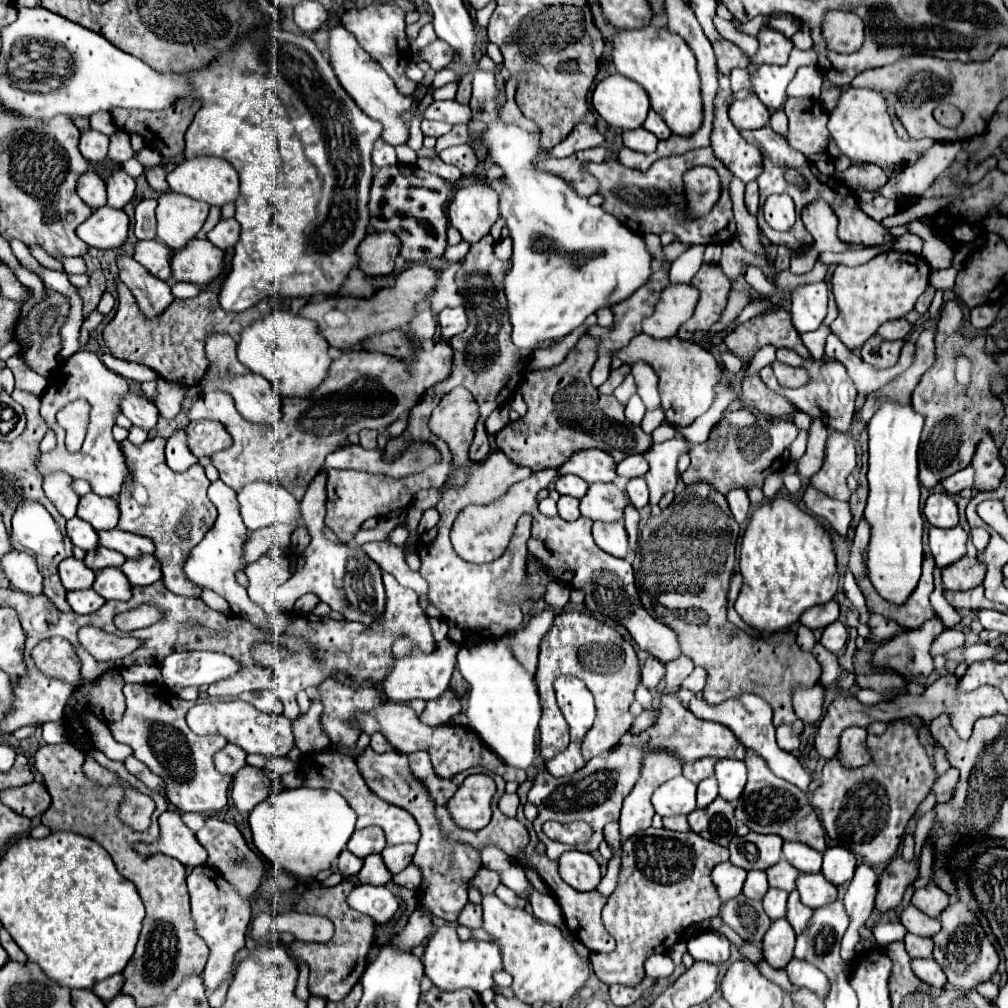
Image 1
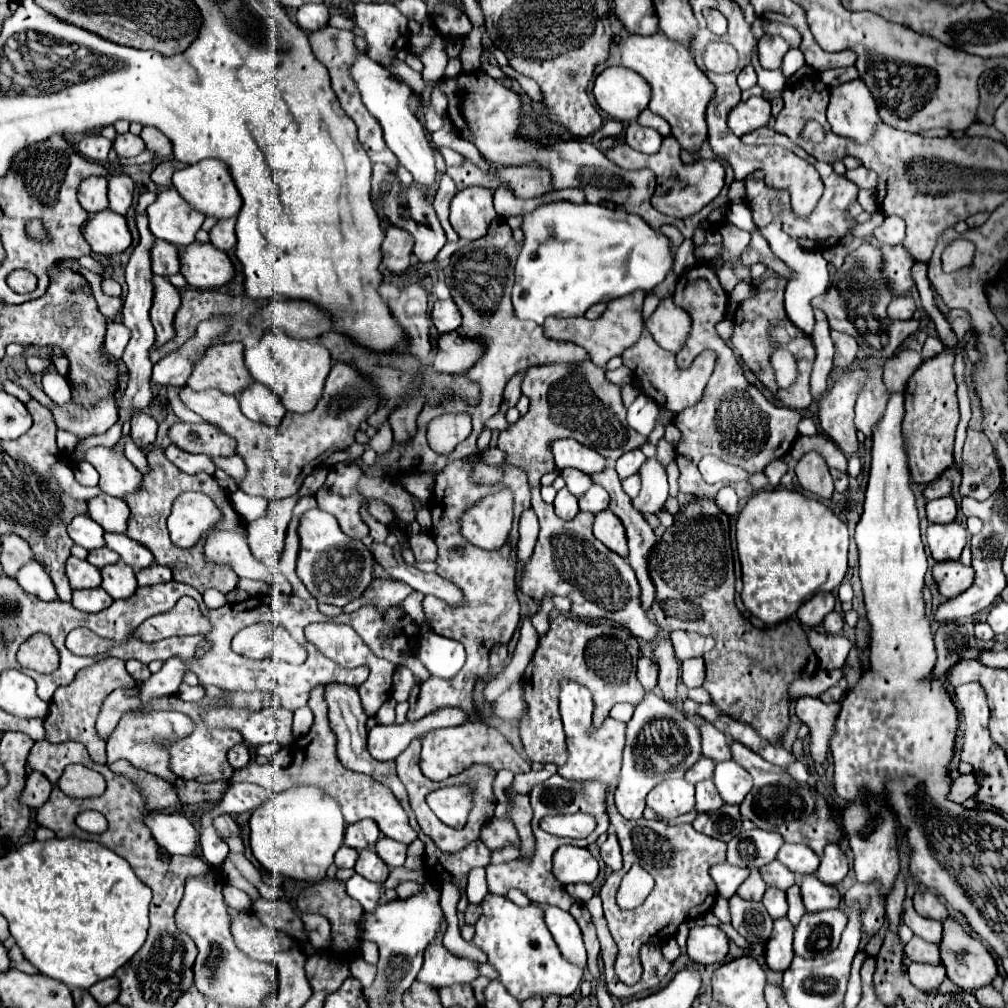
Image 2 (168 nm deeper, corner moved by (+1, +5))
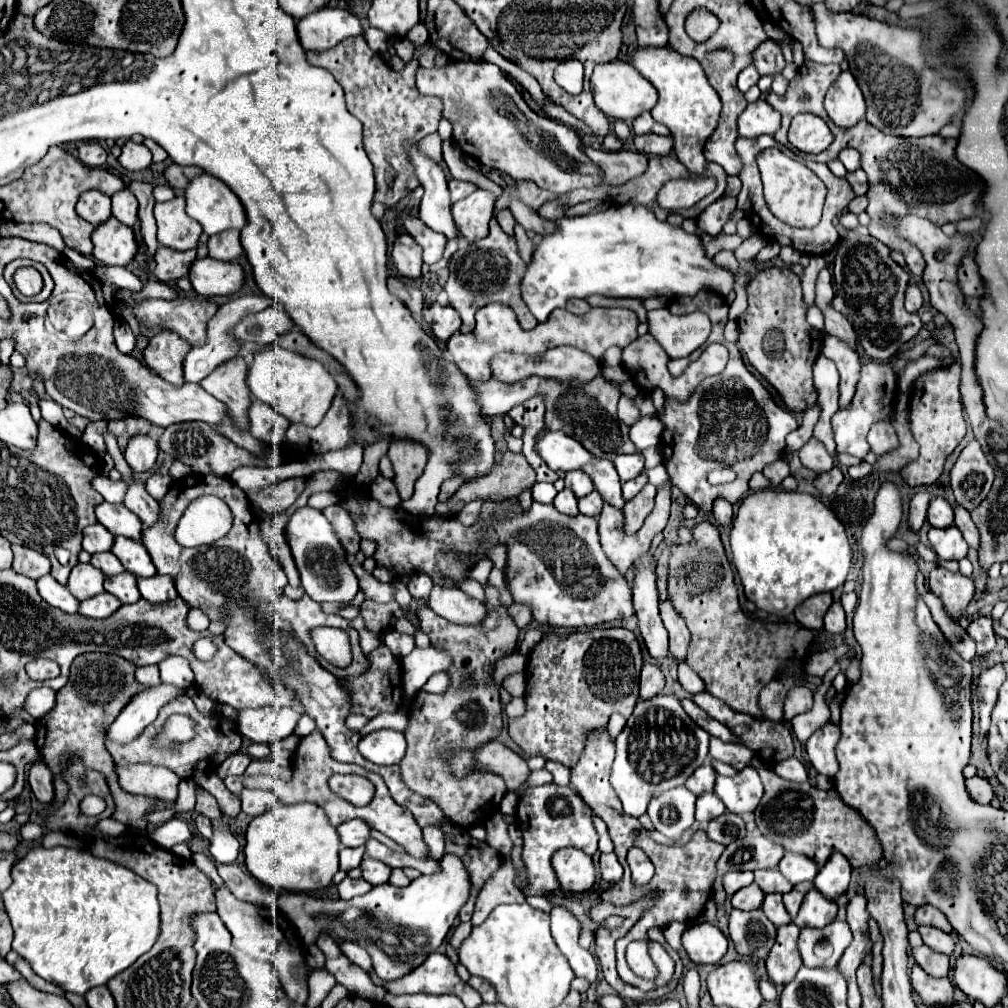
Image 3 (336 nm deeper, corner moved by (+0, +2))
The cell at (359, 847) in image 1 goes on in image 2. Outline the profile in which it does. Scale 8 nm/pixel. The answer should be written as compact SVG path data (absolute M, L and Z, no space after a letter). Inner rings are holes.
M361 819L353 825L347 825L345 829L345 845L357 849L359 853L367 847L373 849L379 837L381 837L381 831L377 829L377 823L373 823L371 819Z

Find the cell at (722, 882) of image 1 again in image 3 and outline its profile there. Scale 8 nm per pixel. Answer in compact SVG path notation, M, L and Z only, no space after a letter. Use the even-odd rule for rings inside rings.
M728 872L724 876L724 890L728 892L728 896L732 896L736 890L740 890L752 882L754 882L752 872Z

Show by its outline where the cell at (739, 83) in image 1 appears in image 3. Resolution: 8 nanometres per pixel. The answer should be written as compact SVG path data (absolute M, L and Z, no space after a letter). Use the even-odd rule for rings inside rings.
M746 66L746 68L738 74L738 90L740 90L740 92L746 92L750 86L754 86L754 84L758 82L758 78L760 78L758 70L756 70L754 66Z

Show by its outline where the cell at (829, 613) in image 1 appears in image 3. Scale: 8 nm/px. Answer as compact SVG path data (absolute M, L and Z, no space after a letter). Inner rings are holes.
M830 592L814 594L814 596L810 596L810 600L804 600L796 608L794 616L796 616L796 620L802 626L806 626L810 630L818 630L818 628L822 628L822 618L824 618L824 614L826 614L826 610L830 608L832 602L834 600L832 600L832 594Z

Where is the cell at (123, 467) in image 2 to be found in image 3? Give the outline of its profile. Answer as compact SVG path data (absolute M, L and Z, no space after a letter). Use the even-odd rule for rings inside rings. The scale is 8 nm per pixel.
M130 482L128 484L128 492L124 496L124 506L128 510L132 510L144 526L152 526L156 524L158 520L158 512L160 512L160 506L158 502L146 492L144 484L142 482Z

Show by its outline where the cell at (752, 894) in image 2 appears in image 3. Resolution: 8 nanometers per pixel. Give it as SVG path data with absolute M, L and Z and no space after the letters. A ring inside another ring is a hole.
M750 884L732 896L732 906L738 910L754 910L760 908L762 900L764 900L764 892L760 890L760 886Z

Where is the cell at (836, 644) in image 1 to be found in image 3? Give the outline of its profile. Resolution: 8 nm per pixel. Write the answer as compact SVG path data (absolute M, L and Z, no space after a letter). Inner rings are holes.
M834 602L826 616L824 616L824 628L830 632L830 634L842 634L844 628L846 628L846 612L842 608L840 602Z

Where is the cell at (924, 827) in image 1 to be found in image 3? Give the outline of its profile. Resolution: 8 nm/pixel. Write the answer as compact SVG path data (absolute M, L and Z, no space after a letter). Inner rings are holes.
M974 776L974 778L968 778L966 780L966 786L968 786L968 792L970 796L980 802L980 804L990 804L994 800L994 788L992 784L986 780L986 778L980 778L980 776Z

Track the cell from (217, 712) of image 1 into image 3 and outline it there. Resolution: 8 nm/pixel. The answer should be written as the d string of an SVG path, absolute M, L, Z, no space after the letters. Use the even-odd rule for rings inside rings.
M262 706L262 708L244 708L238 716L240 732L250 738L252 742L272 744L286 736L290 736L300 720L300 712L292 708L276 708L276 706Z

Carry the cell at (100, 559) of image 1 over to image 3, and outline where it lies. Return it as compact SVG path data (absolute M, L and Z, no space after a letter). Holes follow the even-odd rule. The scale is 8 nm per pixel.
M100 552L100 554L92 554L92 562L94 568L102 570L106 576L116 576L124 572L124 566L120 564L120 560L112 554L112 552Z

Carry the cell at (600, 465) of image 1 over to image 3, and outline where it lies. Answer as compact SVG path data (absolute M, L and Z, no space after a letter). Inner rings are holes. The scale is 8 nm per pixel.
M542 430L536 436L534 450L552 470L580 470L590 462L590 452L578 444L574 438L568 438L564 432Z

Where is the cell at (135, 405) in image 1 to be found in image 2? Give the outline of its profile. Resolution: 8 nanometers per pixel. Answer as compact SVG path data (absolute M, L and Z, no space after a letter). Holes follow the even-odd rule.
M133 413L131 417L131 437L139 447L153 445L157 435L157 421L147 413Z

